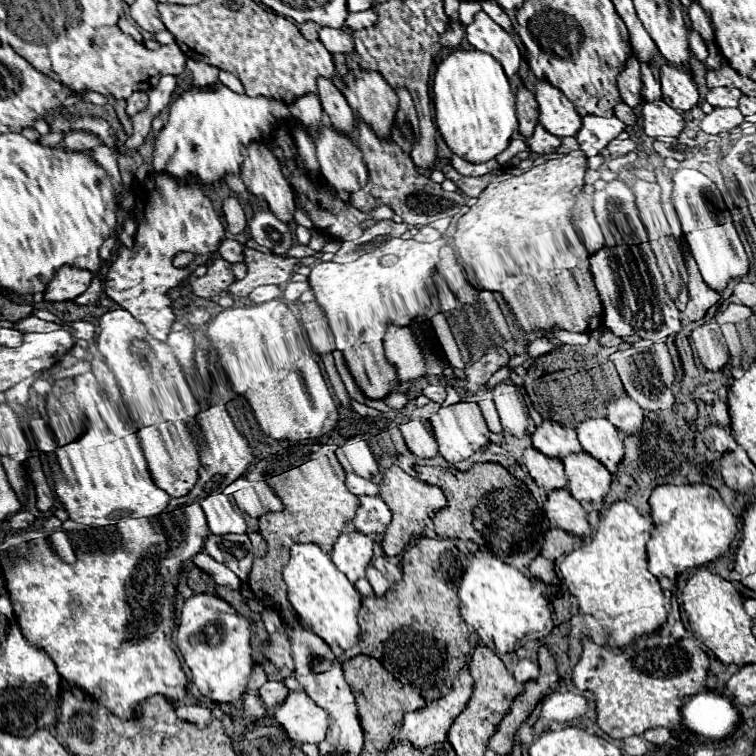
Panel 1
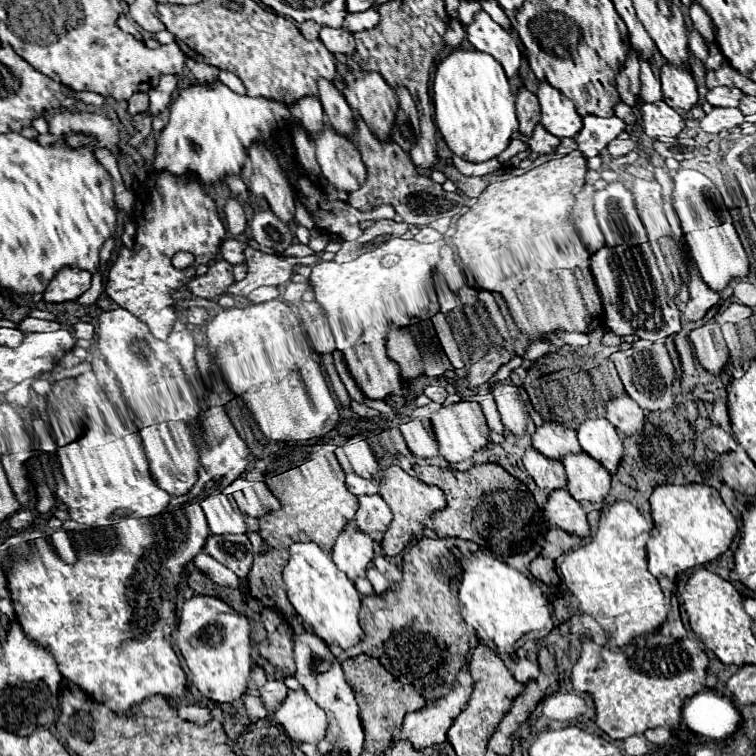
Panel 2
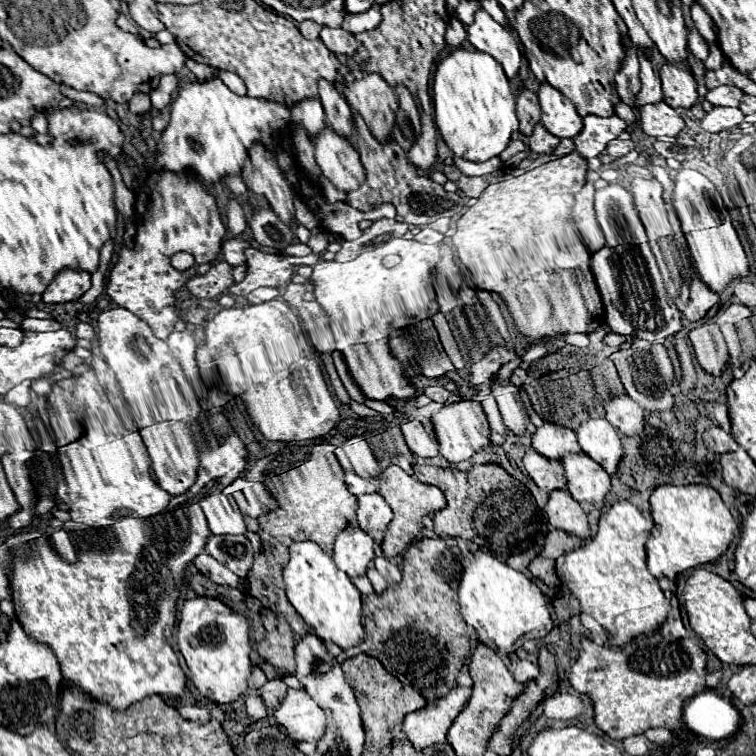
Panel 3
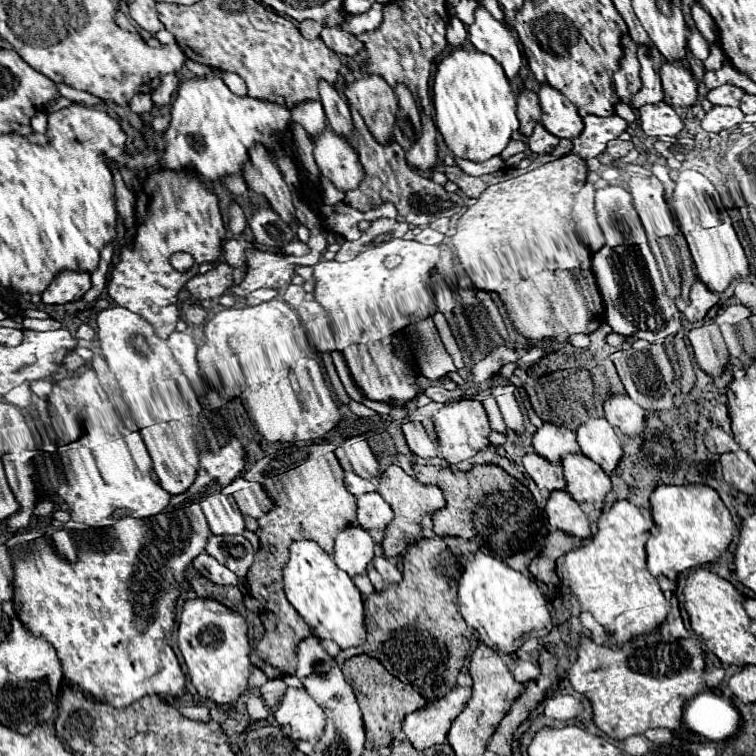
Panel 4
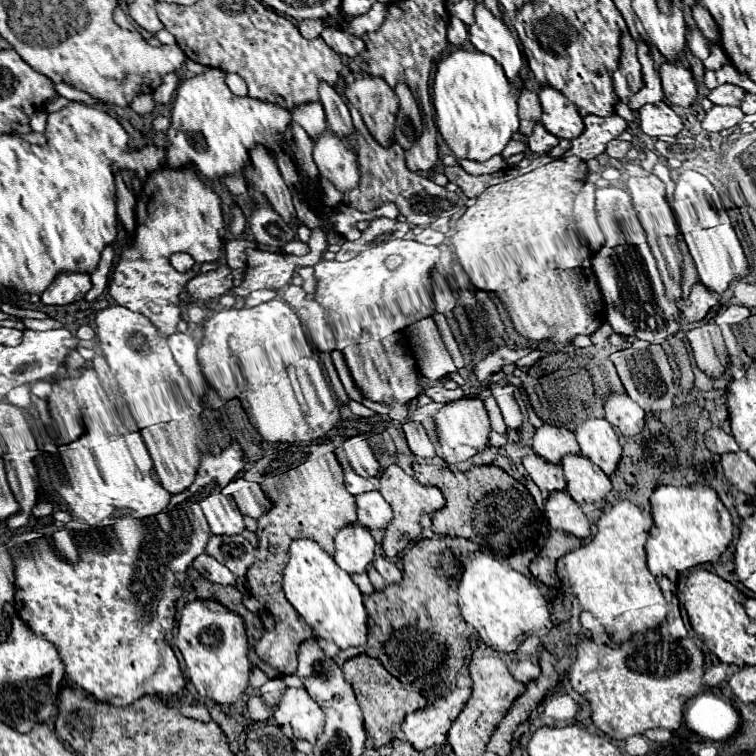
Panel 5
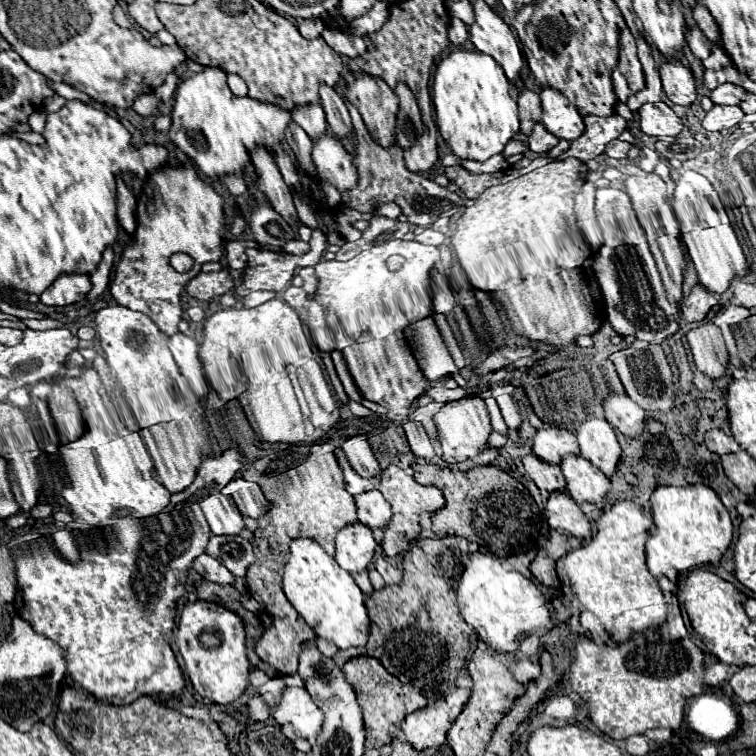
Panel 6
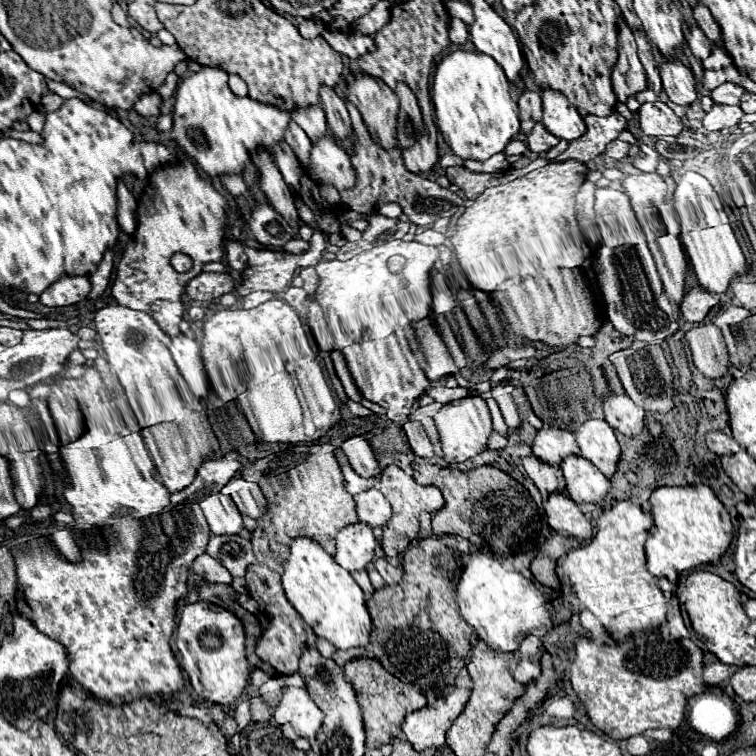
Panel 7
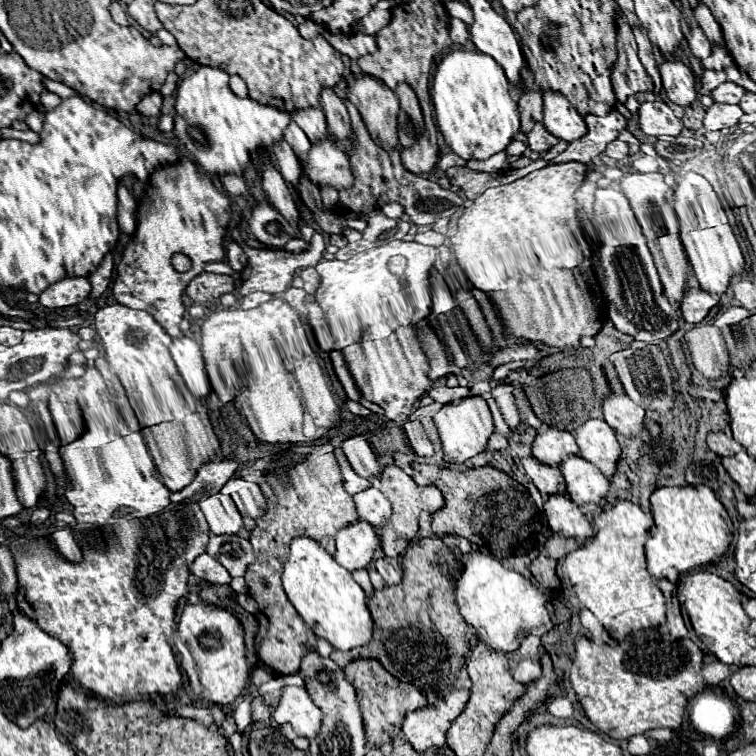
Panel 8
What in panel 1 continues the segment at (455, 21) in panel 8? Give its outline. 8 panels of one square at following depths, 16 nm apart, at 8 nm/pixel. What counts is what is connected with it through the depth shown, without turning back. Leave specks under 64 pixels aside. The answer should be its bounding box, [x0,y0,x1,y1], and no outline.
[440,22,464,48]

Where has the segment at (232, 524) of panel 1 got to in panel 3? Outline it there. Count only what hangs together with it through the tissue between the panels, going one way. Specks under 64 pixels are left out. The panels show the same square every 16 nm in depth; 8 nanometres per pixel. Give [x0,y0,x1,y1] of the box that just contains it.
[200,494,246,534]

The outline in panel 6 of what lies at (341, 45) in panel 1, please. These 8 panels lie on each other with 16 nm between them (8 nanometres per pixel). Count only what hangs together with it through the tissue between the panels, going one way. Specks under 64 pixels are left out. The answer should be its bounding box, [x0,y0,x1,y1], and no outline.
[322,28,368,58]

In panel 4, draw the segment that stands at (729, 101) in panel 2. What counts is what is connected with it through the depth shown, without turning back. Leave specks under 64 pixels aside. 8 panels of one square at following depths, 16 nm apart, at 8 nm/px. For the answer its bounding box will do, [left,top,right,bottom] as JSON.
[706,84,744,106]

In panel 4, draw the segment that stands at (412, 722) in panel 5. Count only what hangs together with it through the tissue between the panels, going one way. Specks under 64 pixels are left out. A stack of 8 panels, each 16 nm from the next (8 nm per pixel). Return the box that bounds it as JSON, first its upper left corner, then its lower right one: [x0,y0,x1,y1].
[402,688,470,750]

